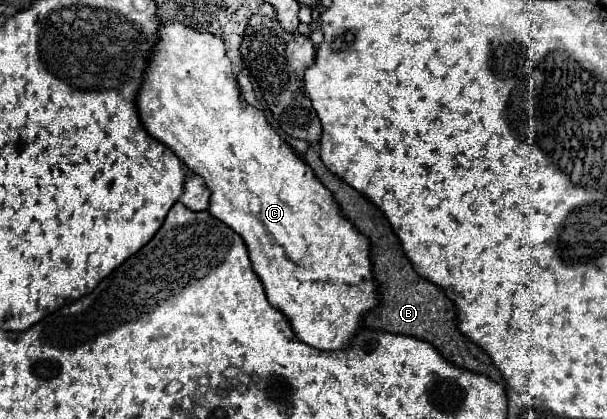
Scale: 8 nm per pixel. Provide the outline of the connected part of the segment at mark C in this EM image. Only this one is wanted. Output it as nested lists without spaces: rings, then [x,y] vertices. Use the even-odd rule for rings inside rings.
[[[165,22],[161,28],[161,36],[159,36],[159,48],[155,48],[155,56],[151,56],[151,68],[147,70],[147,80],[143,80],[143,88],[139,90],[137,96],[137,106],[139,106],[139,116],[143,120],[143,126],[147,128],[147,132],[163,142],[165,146],[169,146],[187,166],[191,172],[199,174],[205,184],[211,190],[211,204],[209,204],[209,212],[219,218],[221,222],[225,222],[229,228],[233,228],[243,240],[245,246],[249,248],[249,258],[253,262],[253,270],[255,274],[261,278],[267,300],[273,308],[277,308],[291,324],[295,336],[299,340],[303,340],[305,344],[317,348],[317,350],[339,350],[339,348],[347,348],[351,344],[351,338],[359,332],[359,328],[363,326],[363,318],[367,312],[371,312],[377,304],[379,304],[379,286],[375,282],[373,276],[373,264],[371,264],[371,248],[369,248],[369,238],[359,234],[357,228],[341,214],[341,208],[335,200],[335,196],[331,194],[329,188],[325,188],[317,176],[311,172],[311,168],[291,150],[291,146],[279,138],[279,134],[269,126],[265,114],[249,104],[245,104],[245,100],[241,98],[239,86],[237,86],[237,78],[231,70],[231,62],[225,54],[225,46],[223,40],[213,36],[213,34],[201,34],[193,28],[187,28],[183,24],[175,24],[175,22]]]

